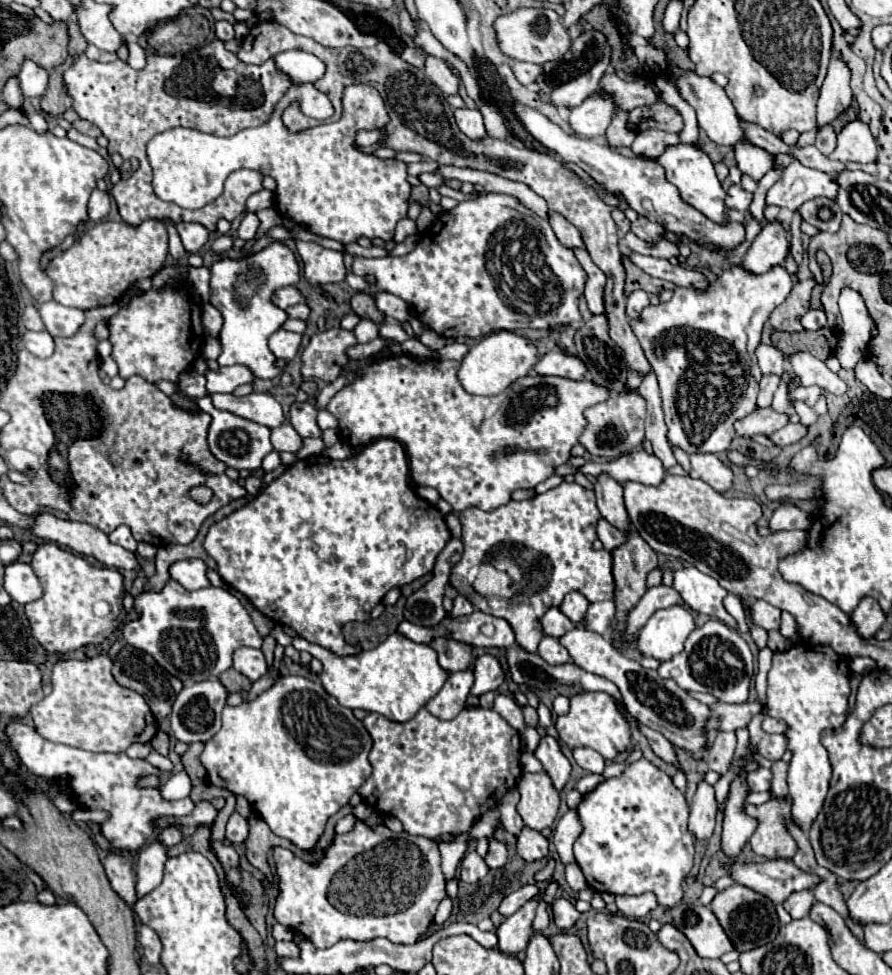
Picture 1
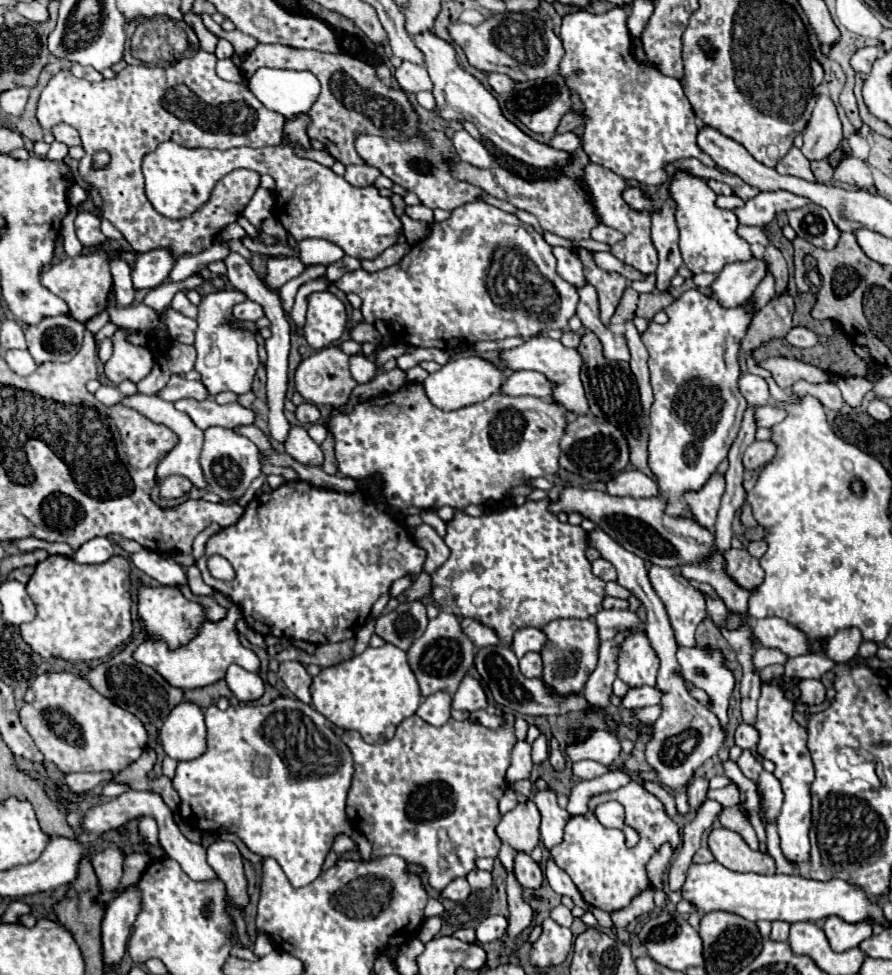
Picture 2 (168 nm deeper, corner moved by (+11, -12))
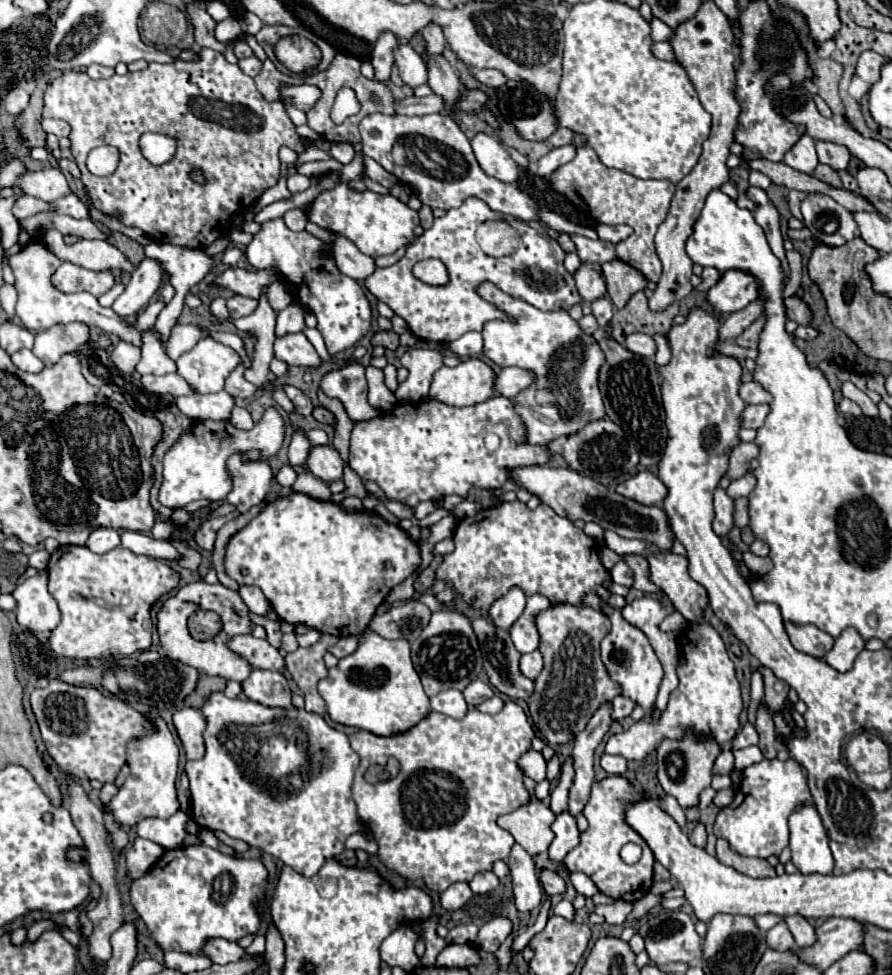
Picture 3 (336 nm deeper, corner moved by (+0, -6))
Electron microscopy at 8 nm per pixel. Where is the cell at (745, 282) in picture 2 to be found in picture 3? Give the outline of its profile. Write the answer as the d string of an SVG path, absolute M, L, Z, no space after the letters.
M727 270L719 282L709 288L707 298L715 306L717 316L727 316L759 298L759 282L755 282L747 270Z

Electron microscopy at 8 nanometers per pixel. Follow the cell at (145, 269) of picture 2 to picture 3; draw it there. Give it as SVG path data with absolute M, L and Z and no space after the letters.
M143 258L141 264L133 270L125 286L125 292L115 300L111 308L119 316L135 314L143 306L147 306L147 302L157 294L157 290L163 284L163 274L165 274L165 268L161 262L153 258Z

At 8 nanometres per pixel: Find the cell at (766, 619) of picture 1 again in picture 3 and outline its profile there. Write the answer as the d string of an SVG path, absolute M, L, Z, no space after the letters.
M785 622L785 626L787 626L787 636L791 638L791 644L805 654L821 658L833 646L833 638L815 626L791 626L791 622Z

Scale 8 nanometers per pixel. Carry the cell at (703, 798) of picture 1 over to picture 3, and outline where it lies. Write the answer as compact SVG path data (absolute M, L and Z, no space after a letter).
M721 750L721 754L717 756L711 772L713 774L729 774L733 770L733 752L731 750Z

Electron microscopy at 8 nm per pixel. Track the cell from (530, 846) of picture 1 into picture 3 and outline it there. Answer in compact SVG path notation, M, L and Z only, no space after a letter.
M539 868L537 872L539 872L539 882L541 882L541 886L543 886L543 890L547 894L561 894L561 892L565 892L565 880L557 872L547 870L547 868Z

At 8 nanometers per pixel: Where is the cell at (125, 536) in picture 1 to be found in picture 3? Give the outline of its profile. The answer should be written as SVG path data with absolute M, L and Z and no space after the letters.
M97 528L91 532L89 540L87 540L87 548L95 554L105 554L113 548L117 548L121 544L119 532L117 530L109 530L109 528Z

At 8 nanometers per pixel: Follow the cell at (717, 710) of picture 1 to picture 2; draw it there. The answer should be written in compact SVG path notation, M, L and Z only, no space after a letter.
M596 528L590 536L588 536L590 546L594 546L604 560L608 560L616 572L618 572L618 584L626 590L630 590L646 608L646 634L648 640L660 660L660 668L658 668L658 682L656 688L662 692L662 700L660 700L660 708L662 714L660 718L652 724L652 732L650 738L646 742L646 762L654 768L654 772L658 774L658 782L668 788L668 790L678 790L688 786L692 774L708 760L712 758L722 742L724 742L724 732L718 724L718 718L714 712L710 712L704 704L700 704L698 700L694 700L692 696L688 696L686 688L684 688L684 680L682 680L682 668L676 660L676 650L678 644L674 640L674 632L666 614L666 608L662 604L662 600L658 598L658 594L654 592L654 588L650 586L648 580L648 570L644 566L644 560L638 558L636 554L624 550L620 544L616 544L608 534L600 532L600 528Z

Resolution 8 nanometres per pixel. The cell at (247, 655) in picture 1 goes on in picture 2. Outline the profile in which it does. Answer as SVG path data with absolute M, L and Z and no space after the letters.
M236 664L232 668L228 668L226 684L240 702L258 700L264 694L264 680L258 674L252 674Z

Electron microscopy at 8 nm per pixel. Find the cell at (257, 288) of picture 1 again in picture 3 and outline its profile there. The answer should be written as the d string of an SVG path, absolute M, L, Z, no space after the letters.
M207 336L177 360L177 374L181 374L201 394L219 392L223 390L225 378L239 364L241 356L233 348Z

